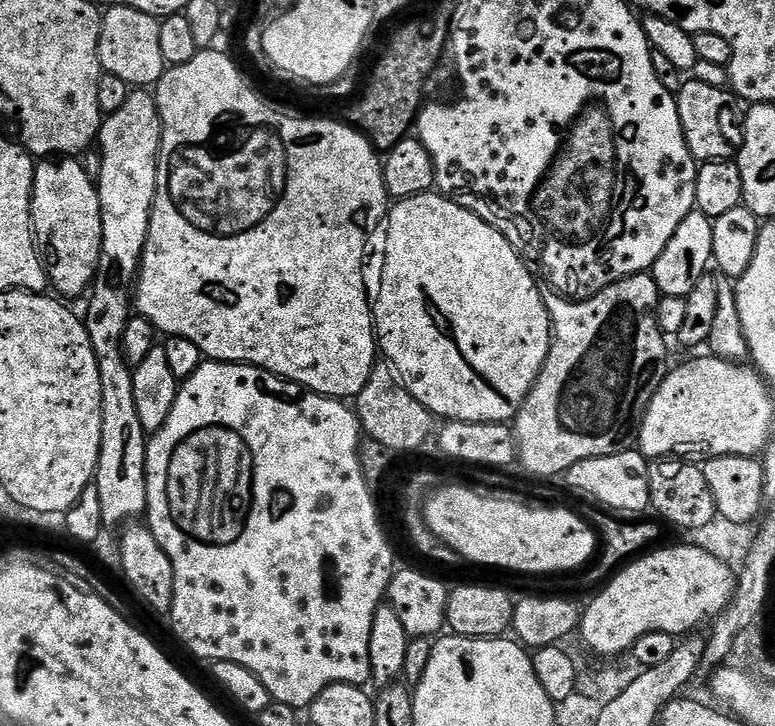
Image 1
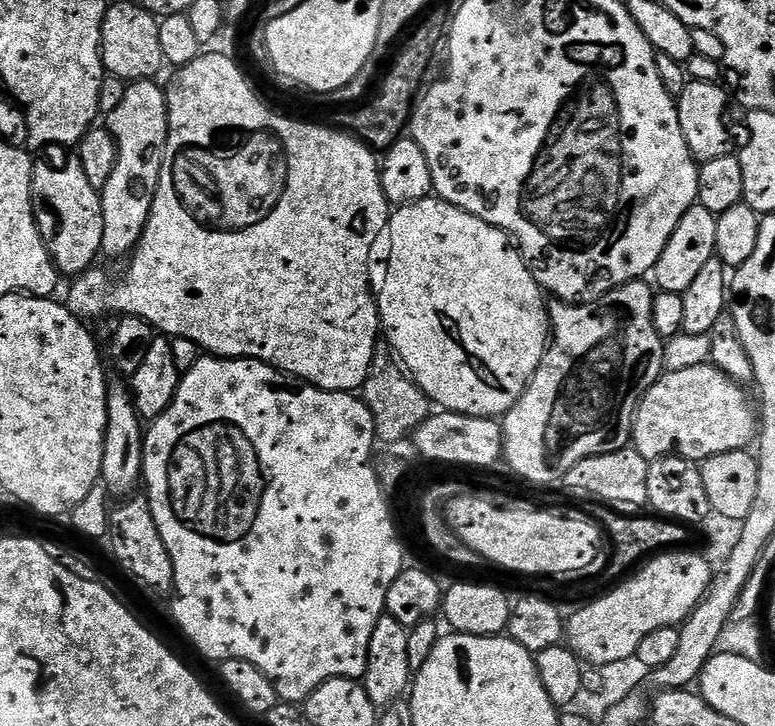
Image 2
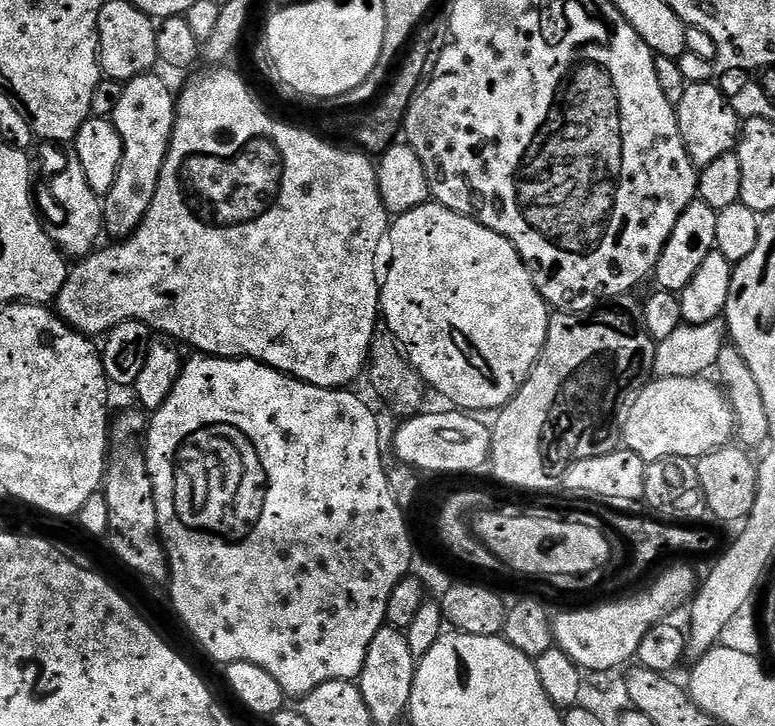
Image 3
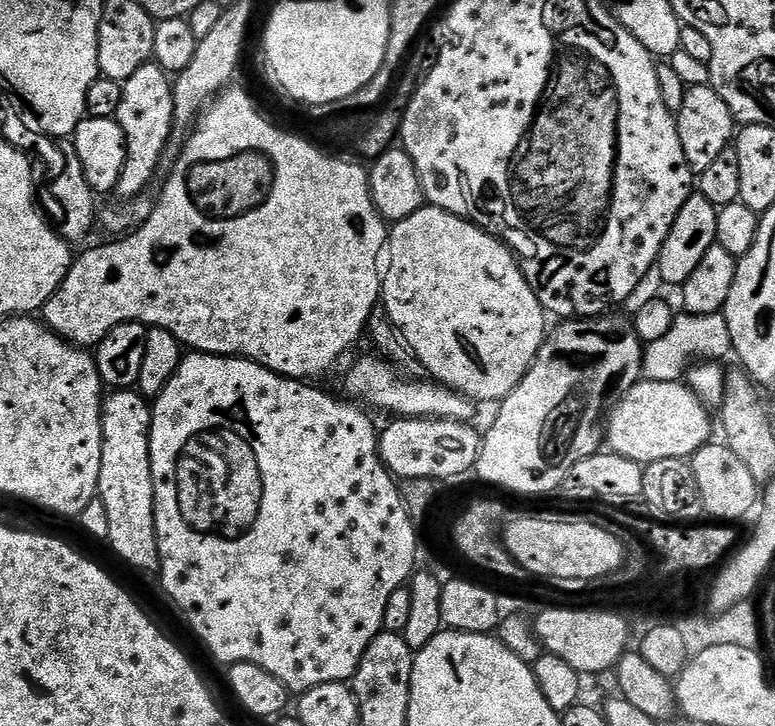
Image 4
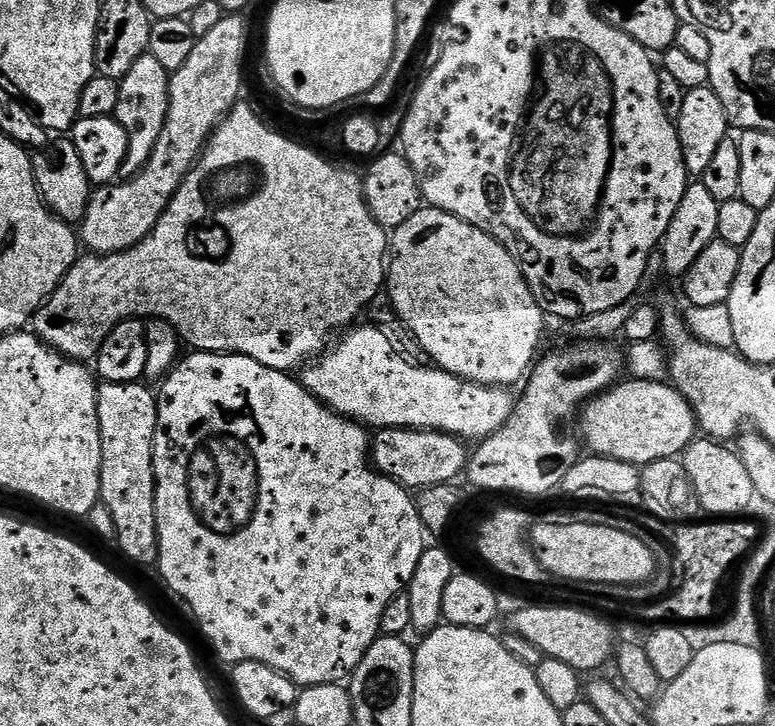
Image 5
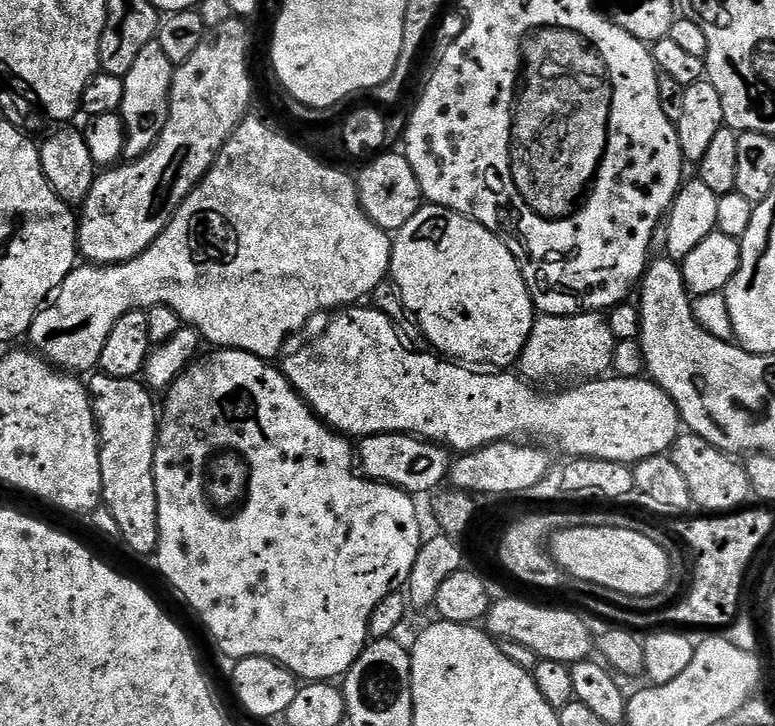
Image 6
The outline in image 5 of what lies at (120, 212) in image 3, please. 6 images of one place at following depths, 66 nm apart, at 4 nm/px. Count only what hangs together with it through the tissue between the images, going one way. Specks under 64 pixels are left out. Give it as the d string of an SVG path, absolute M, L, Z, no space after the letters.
M145 54L130 66L130 74L126 74L120 81L120 97L115 119L128 135L129 146L125 160L122 162L121 173L125 177L137 176L146 166L154 146L164 129L168 117L168 103L170 102L170 73L158 58Z

